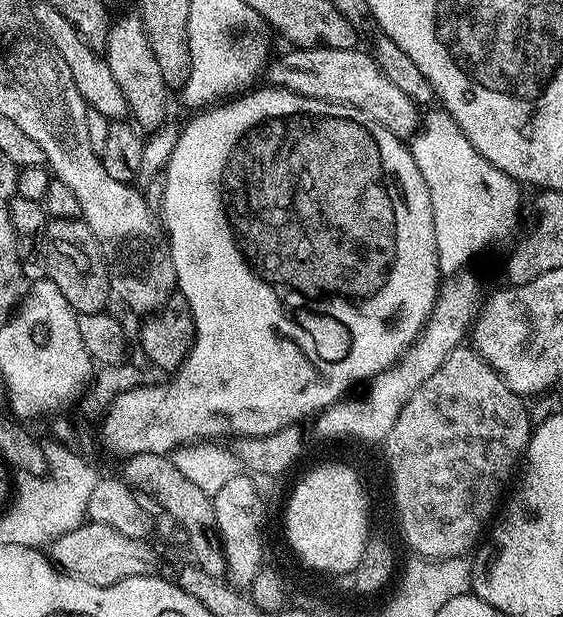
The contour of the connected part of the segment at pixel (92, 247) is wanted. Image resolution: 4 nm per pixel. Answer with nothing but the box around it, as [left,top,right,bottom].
[43,219,110,315]

